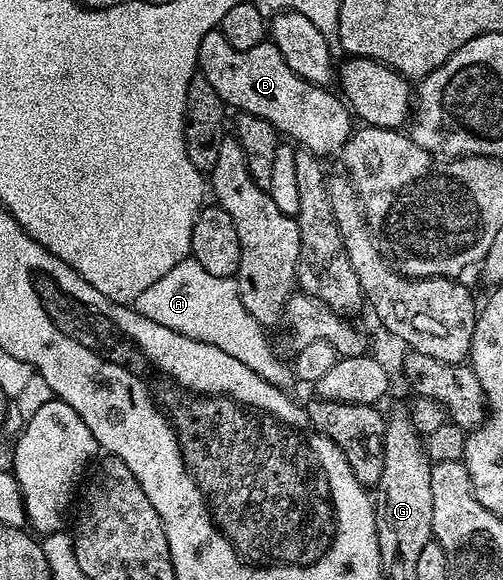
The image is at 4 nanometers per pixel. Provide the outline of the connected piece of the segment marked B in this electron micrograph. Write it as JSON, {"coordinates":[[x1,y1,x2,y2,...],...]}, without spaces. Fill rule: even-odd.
{"coordinates":[[219,31,203,35,199,43,197,67,200,76,215,87,222,102,234,110,259,115,271,123,278,134,285,133,290,142,312,153,326,155,336,154,345,148,349,134,355,128,355,117,349,106,332,88,323,85,312,85,307,79,295,75,291,67,279,55,271,43,262,43,247,51,239,51,223,39]]}

